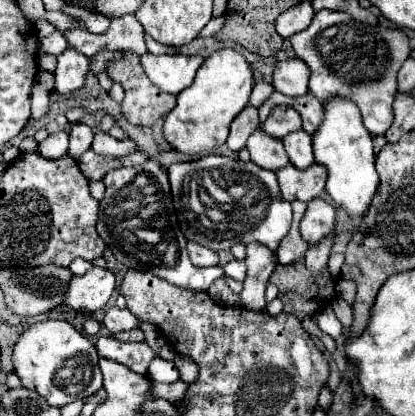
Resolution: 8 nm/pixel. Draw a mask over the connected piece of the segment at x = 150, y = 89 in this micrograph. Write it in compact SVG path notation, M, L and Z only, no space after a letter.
M123 51L122 54L119 61L107 67L107 73L125 89L125 99L121 103L123 115L131 123L153 125L175 107L175 95L163 93L145 77L139 65L139 55L131 51Z

